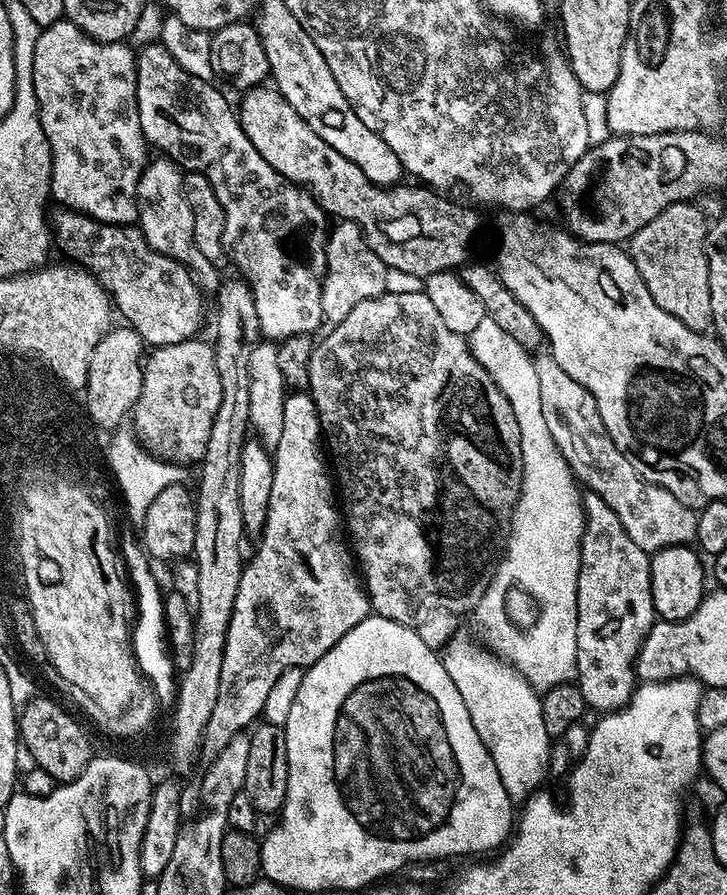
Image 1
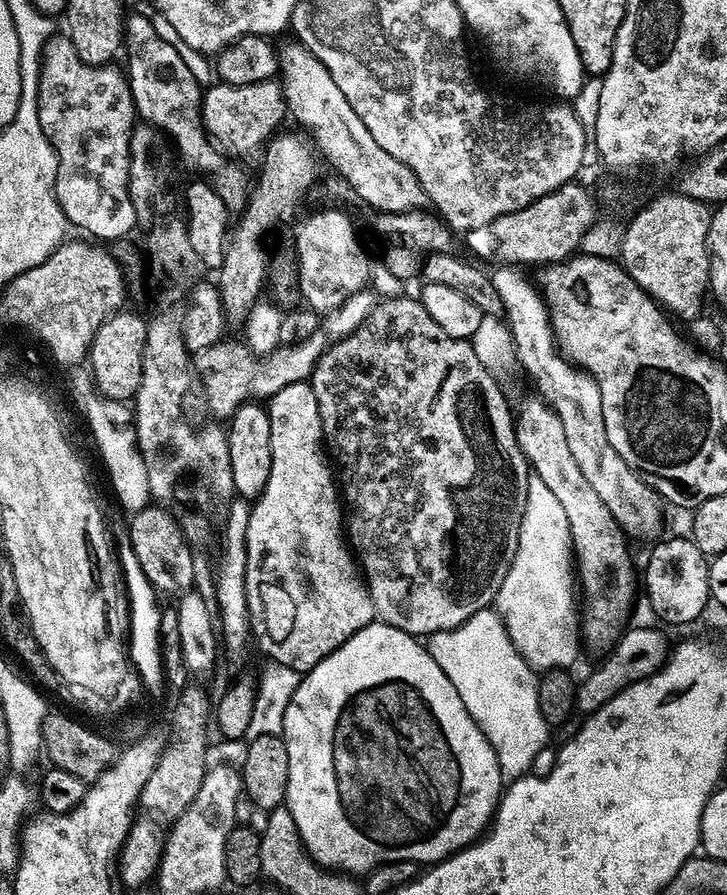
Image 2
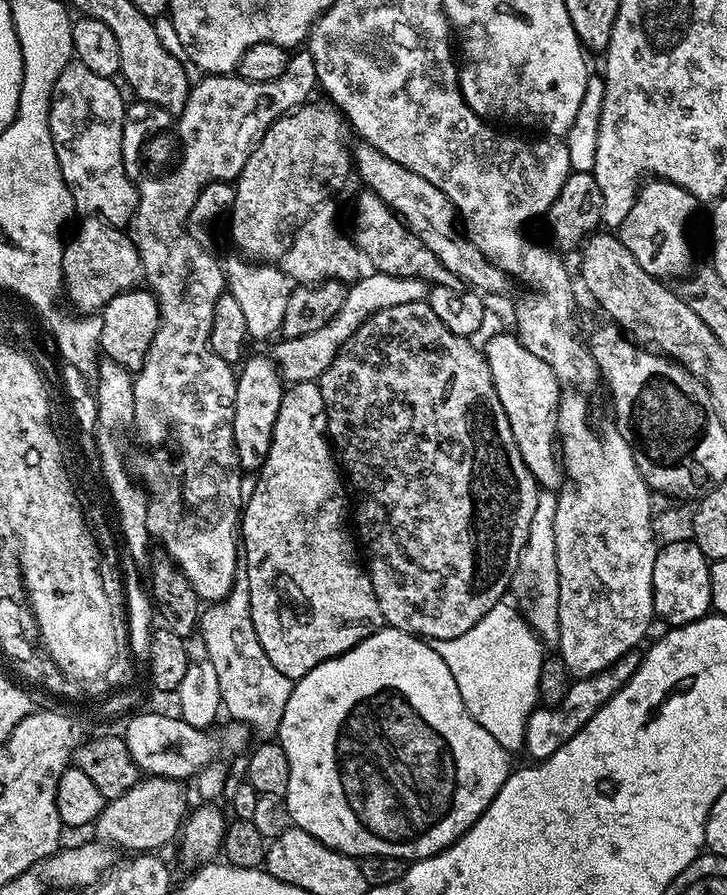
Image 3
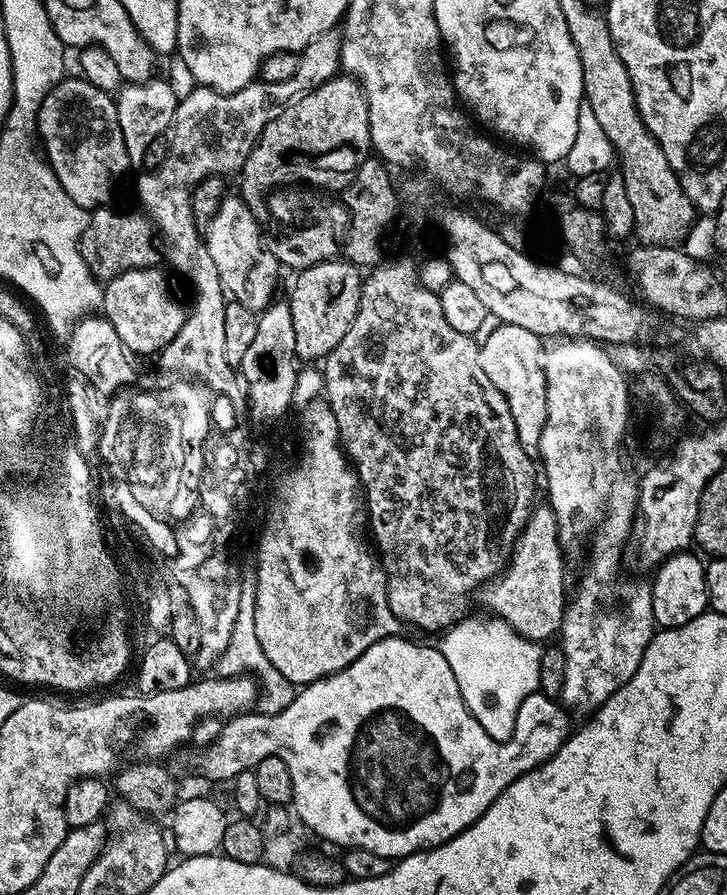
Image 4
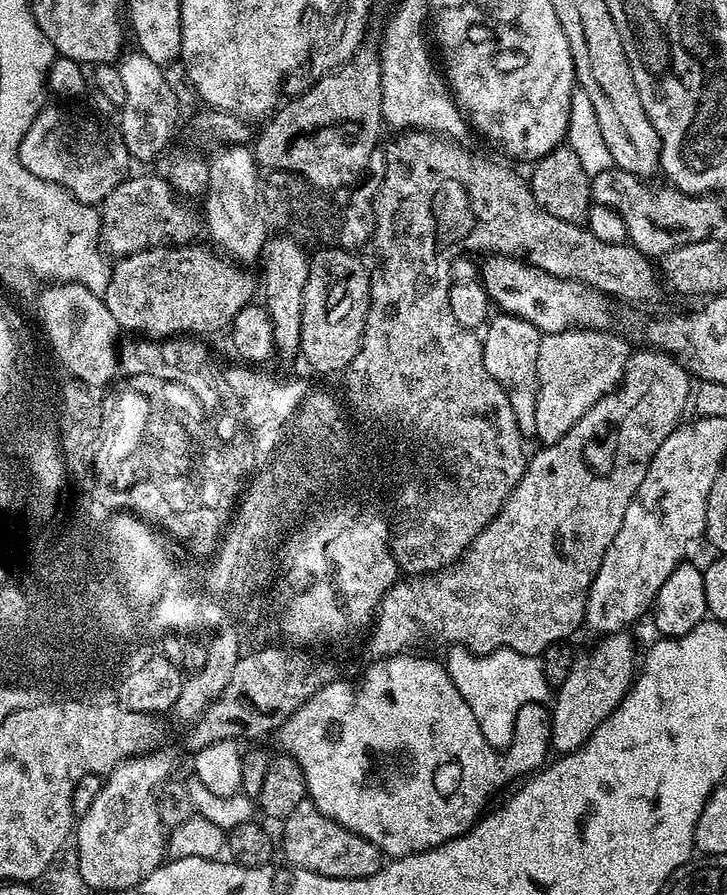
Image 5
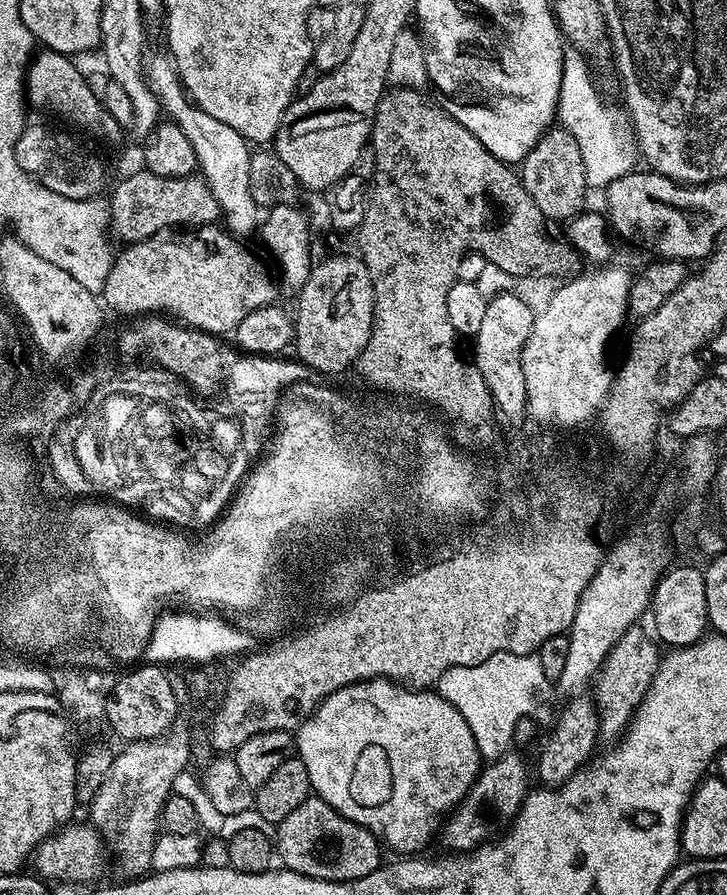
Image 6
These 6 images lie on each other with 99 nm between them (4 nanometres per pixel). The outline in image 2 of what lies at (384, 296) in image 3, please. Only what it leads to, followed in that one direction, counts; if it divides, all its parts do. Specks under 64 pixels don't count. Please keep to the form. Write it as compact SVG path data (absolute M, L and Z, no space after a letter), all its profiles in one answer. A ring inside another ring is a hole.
M363 290L349 294L341 306L323 315L319 321L319 328L310 336L290 345L281 345L269 356L258 357L248 348L242 340L231 338L220 341L201 353L198 358L199 365L211 366L212 370L206 376L206 392L208 406L218 416L230 418L244 403L247 403L256 391L260 398L267 398L282 390L292 382L308 380L317 366L318 361L332 345L342 338L348 337L368 320L370 314L376 309L378 296L375 291Z

